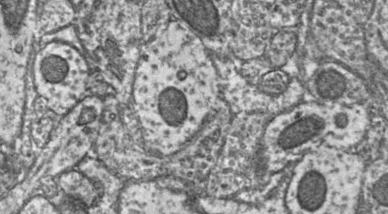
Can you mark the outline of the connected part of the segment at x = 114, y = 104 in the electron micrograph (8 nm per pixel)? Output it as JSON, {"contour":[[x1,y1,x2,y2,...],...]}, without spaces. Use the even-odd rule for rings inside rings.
{"contour":[[113,94,103,98,103,115,99,134,91,154,99,159,112,173,124,180,155,180,167,175,164,158,136,145,127,133,120,116,120,104]]}

